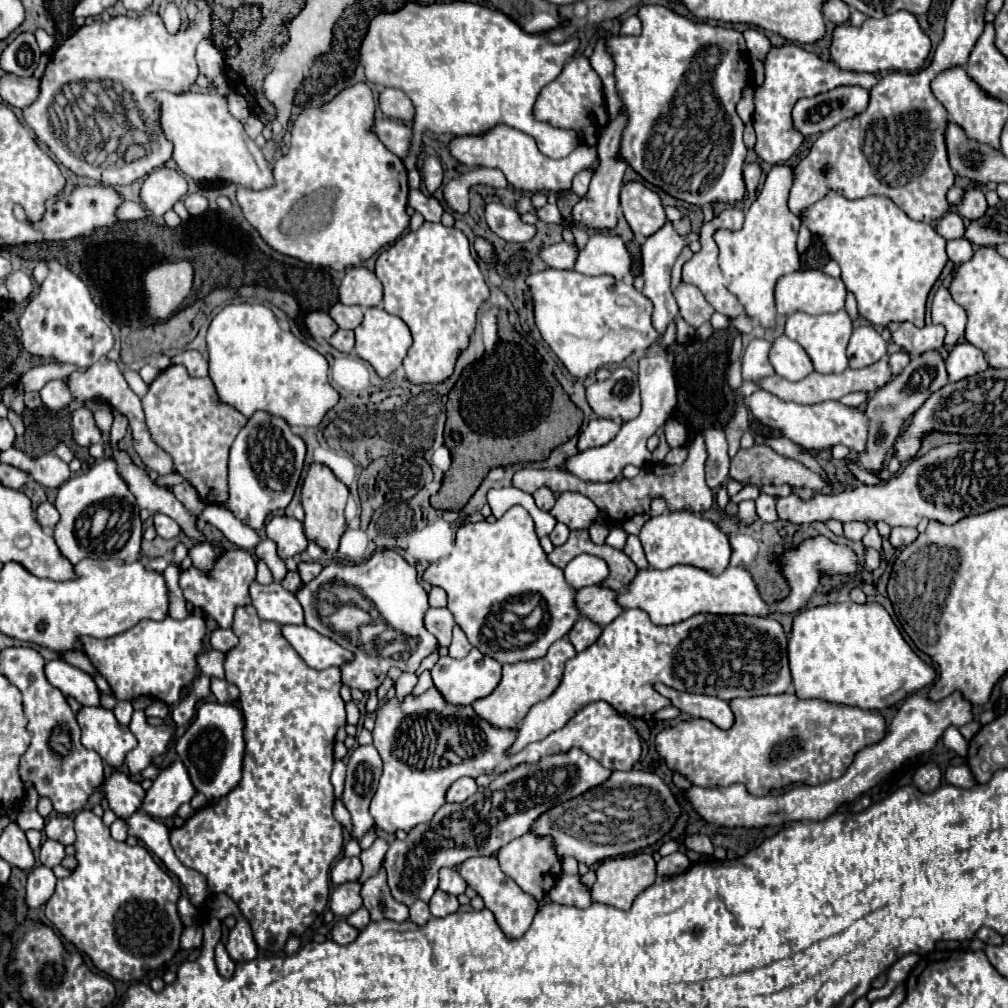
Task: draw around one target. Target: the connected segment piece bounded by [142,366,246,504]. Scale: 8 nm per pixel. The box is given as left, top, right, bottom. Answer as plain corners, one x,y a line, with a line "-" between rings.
168,366
162,370
142,398
142,406
150,436
172,456
174,470
198,490
206,504
224,502
228,494
228,450
236,434
244,428
246,418
216,398
210,378
190,378
184,366

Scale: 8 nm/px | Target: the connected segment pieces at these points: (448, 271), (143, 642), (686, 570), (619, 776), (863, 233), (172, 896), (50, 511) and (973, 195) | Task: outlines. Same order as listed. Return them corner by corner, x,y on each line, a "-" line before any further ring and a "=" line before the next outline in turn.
424,222
416,232
402,234
378,254
376,276
384,286
382,308
402,318
414,338
404,358
406,380
412,384
444,382
452,374
458,354
468,346
478,306
490,294
470,254
468,238
440,222
=
166,616
160,622
142,620
140,628
136,626
112,638
80,638
80,642
92,666
110,684
116,700
134,700
138,696
148,696
152,700
162,700
172,706
180,702
184,690
200,676
196,658
202,650
204,636
204,618
190,616
184,620
174,620
=
672,566
668,570
644,568
638,570
636,578
620,590
618,598
622,608
642,608
650,614
652,622
658,626
672,626
684,622
694,614
748,614
766,616
770,606
760,598
756,584
748,570
742,566
726,568
720,576
712,576
706,570
694,566
=
628,770
612,772
598,788
550,808
534,822
534,832
552,836
560,858
574,856
578,862
592,866
606,858
624,856
654,844
674,826
678,814
680,804
676,796
656,774
=
828,192
820,202
816,202
814,206
810,206
808,210
804,210
804,214
802,214
802,224
806,224
812,234
818,234
818,236
820,236
820,240
822,240
824,248
828,250
830,258
840,264
840,268
842,268
842,280
844,280
846,288
854,292
854,296
856,296
856,300
858,300
858,312
860,312
862,318
866,318
870,324
878,324
878,326
888,326
890,322
898,322
898,324
902,324
902,322
912,322
914,326
924,326
924,312
926,312
928,294
930,294
934,282
938,280
938,276
940,276
940,272
942,272
942,268
944,268
944,264
946,264
946,260
948,260
946,250
944,250
946,240
944,240
930,224
910,220
910,218
908,218
892,200
888,200
888,198
882,198
882,196
866,196
866,198
860,198
860,200
848,200
848,198
844,198
842,194
836,194
836,192
=
80,810
74,816
74,830
78,866
68,878
58,880
56,892
46,902
46,918
68,942
84,952
100,972
112,976
114,980
136,984
148,974
148,970
156,970
170,962
180,950
180,934
184,930
176,908
180,886
156,864
144,846
116,842
110,836
110,830
102,824
102,818
94,816
90,810
=
42,502
42,504
36,508
36,520
38,520
38,524
40,524
42,528
46,528
46,530
52,530
52,528
56,526
58,518
60,518
60,514
58,514
58,510
54,508
54,504
50,504
50,502
=
970,188
970,190
966,190
964,200
958,204
956,210
958,210
960,216
970,218
970,220
982,218
982,216
984,216
984,210
988,210
988,204
986,204
986,198
984,198
982,190
980,190
980,188

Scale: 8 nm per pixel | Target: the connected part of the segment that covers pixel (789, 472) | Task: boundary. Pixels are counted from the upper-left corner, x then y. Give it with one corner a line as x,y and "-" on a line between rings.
752,446
752,448
740,448
730,464
730,478
740,484
752,484
752,486
780,486
790,484
792,488
808,488
808,490
822,490
824,486
836,486
836,482
824,480
820,474
808,470
802,462
796,462
794,458
784,458
782,454
776,454
770,446

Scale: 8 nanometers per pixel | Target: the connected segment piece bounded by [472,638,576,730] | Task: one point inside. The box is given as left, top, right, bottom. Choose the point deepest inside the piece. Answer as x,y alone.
524,684

